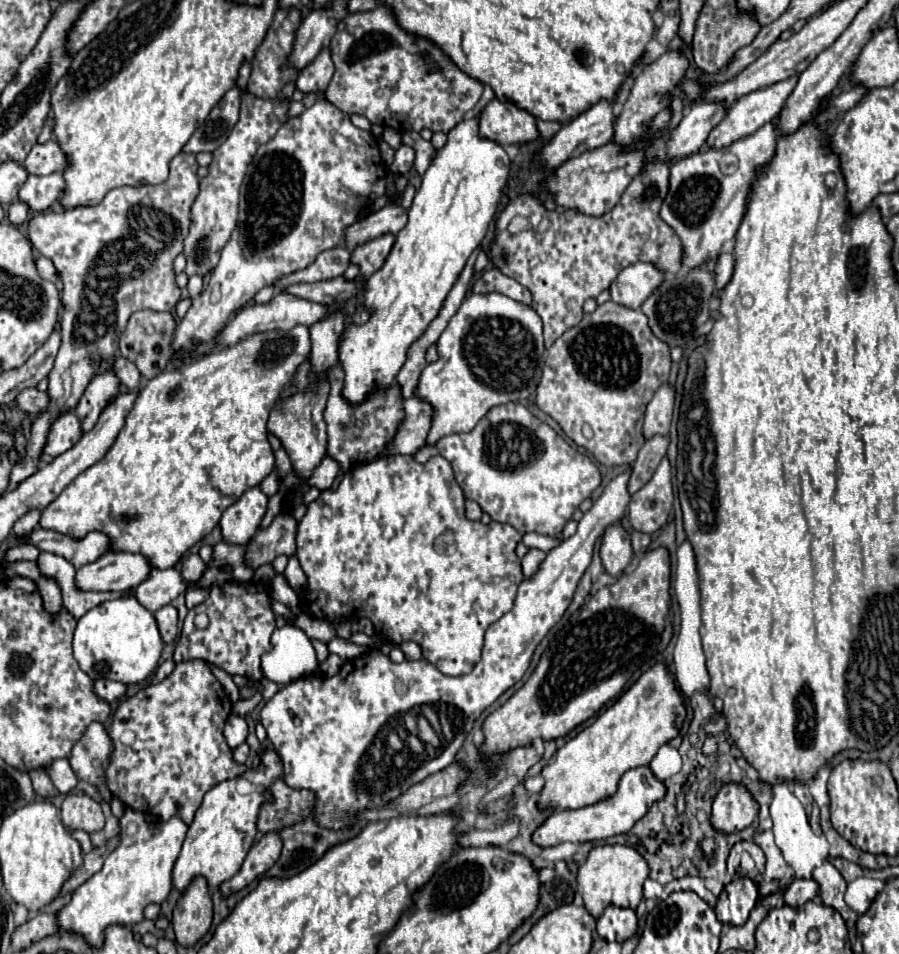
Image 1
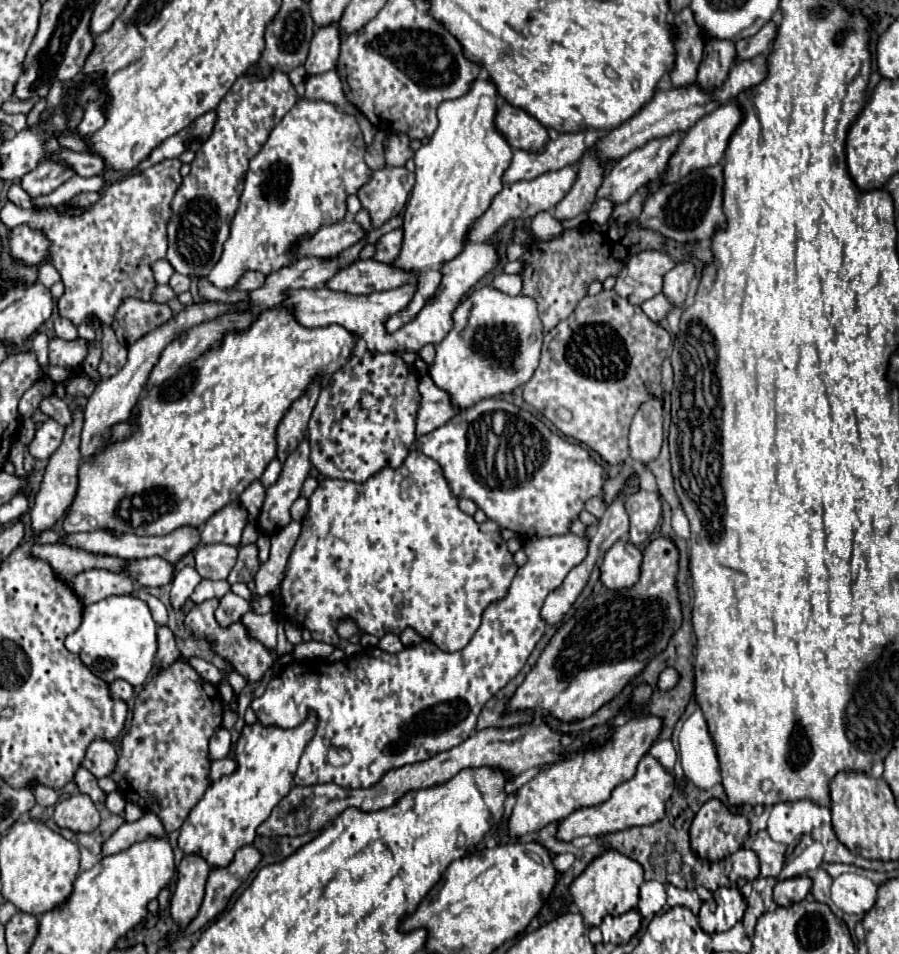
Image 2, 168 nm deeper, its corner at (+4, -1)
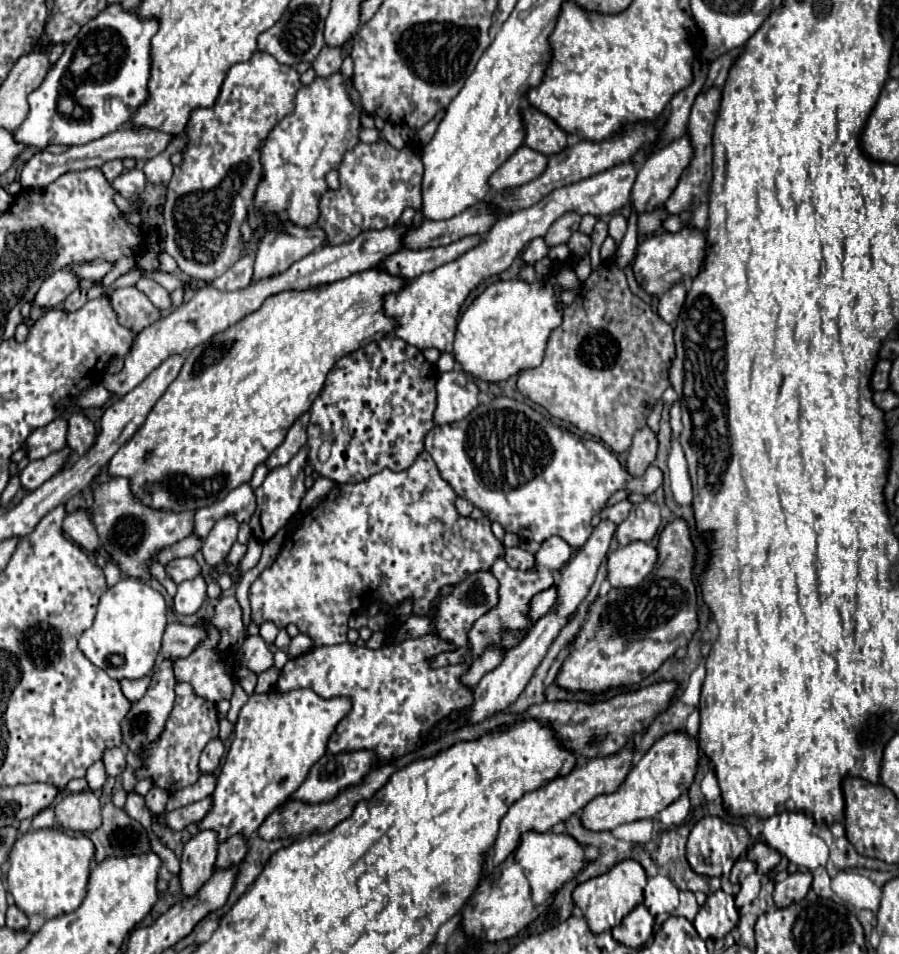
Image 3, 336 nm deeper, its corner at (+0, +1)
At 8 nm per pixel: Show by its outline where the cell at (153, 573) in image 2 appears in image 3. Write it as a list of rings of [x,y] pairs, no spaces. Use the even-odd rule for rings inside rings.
[[[178,557],[178,559],[172,559],[166,567],[166,575],[178,585],[186,579],[194,579],[198,573],[200,573],[200,565],[192,559],[192,557]]]

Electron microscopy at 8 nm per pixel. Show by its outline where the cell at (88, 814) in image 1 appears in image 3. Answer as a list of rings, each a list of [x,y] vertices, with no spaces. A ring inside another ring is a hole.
[[[80,791],[80,793],[68,793],[58,805],[56,805],[56,821],[64,829],[72,831],[94,831],[100,827],[100,801],[92,791]]]

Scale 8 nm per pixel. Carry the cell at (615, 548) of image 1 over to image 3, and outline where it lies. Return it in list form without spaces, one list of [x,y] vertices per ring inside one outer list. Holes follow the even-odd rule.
[[[632,541],[608,555],[608,581],[612,587],[636,587],[654,563],[656,549],[644,541]]]

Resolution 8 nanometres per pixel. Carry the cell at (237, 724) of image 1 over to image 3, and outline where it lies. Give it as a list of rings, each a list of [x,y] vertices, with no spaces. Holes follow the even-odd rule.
[[[214,737],[208,747],[204,747],[202,755],[200,755],[200,771],[202,773],[212,773],[218,769],[220,759],[224,755],[224,743],[220,737]]]

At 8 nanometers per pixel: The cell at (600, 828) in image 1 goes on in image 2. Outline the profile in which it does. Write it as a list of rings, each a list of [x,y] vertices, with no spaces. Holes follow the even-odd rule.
[[[646,753],[638,763],[636,775],[630,781],[618,785],[606,803],[578,809],[570,817],[560,821],[556,837],[560,841],[572,841],[582,835],[600,835],[600,833],[614,833],[640,825],[652,825],[664,817],[666,803],[670,801],[672,793],[674,793],[674,775],[668,769],[664,769],[660,761],[656,761],[656,757]]]

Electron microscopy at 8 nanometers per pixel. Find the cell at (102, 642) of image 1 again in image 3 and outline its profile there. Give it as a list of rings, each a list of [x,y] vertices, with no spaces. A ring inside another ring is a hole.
[[[122,577],[100,597],[94,625],[82,633],[78,647],[112,679],[142,679],[154,669],[166,623],[166,603],[162,595],[138,579]]]

